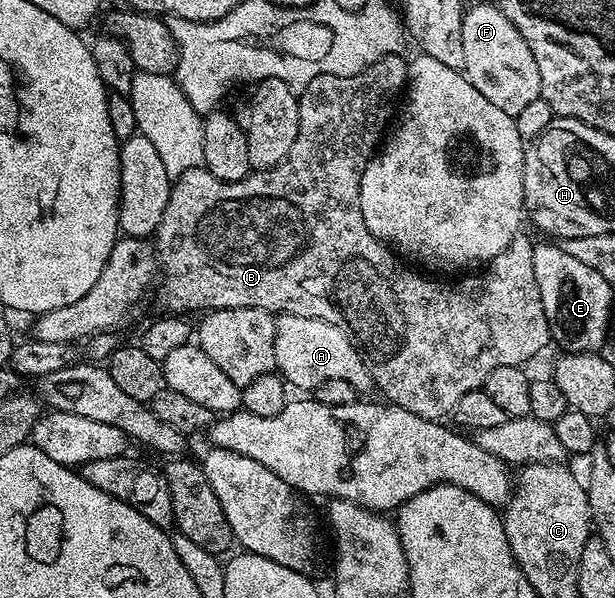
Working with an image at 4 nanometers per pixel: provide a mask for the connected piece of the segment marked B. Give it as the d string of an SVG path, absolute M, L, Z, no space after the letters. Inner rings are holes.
M389 54L380 60L376 60L368 68L364 68L360 73L352 76L332 76L331 74L321 74L316 76L309 84L308 88L300 91L298 100L298 131L296 132L296 144L292 144L292 148L288 152L288 156L280 164L276 164L267 170L256 170L246 175L244 180L239 182L221 182L216 180L216 176L212 176L212 172L208 172L202 166L192 168L188 172L184 172L180 177L173 179L170 195L167 198L167 206L160 216L159 224L152 233L152 245L156 251L156 262L166 275L161 275L160 286L162 282L162 302L167 306L167 311L170 312L186 312L182 310L198 310L212 311L223 310L224 308L240 308L241 306L258 306L261 310L269 310L271 314L277 316L279 314L291 314L292 316L308 316L316 320L328 320L328 324L336 324L336 328L340 328L340 332L344 332L344 336L348 336L348 340L352 340L352 344L362 354L363 360L366 362L366 367L370 369L370 376L375 387L379 386L382 389L381 397L387 403L404 408L408 412L416 412L416 416L421 418L432 418L435 420L446 420L451 417L456 408L456 404L460 400L460 396L464 396L464 392L472 392L473 390L481 390L486 385L488 380L488 372L492 372L496 368L504 368L505 366L521 366L527 365L526 361L529 358L534 358L546 345L551 345L552 339L550 337L550 329L548 328L548 316L544 316L544 304L540 300L540 284L536 284L536 268L532 265L532 256L534 255L534 248L536 245L535 239L532 240L526 235L526 232L520 232L508 244L508 248L504 248L504 252L500 252L500 256L496 256L492 261L485 263L477 272L466 272L461 275L459 282L437 282L434 278L425 278L422 274L417 274L414 270L409 270L406 266L401 266L399 255L387 243L379 242L376 236L372 236L372 232L368 232L368 224L364 224L364 212L360 212L360 176L364 172L364 168L374 157L376 151L379 149L380 143L383 141L382 133L391 125L390 113L394 110L394 101L399 101L400 95L405 91L408 83L406 80L406 68L408 62L401 54Z

